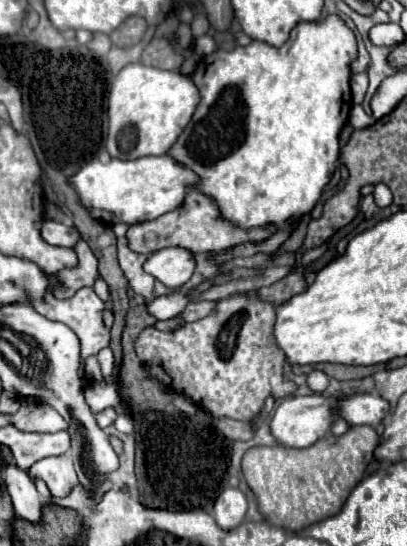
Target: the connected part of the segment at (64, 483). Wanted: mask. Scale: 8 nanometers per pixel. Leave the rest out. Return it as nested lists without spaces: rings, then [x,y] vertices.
[[[63,456],[45,458],[45,460],[35,462],[29,470],[29,476],[39,476],[41,480],[45,480],[53,496],[67,496],[69,490],[77,484],[75,468]]]

